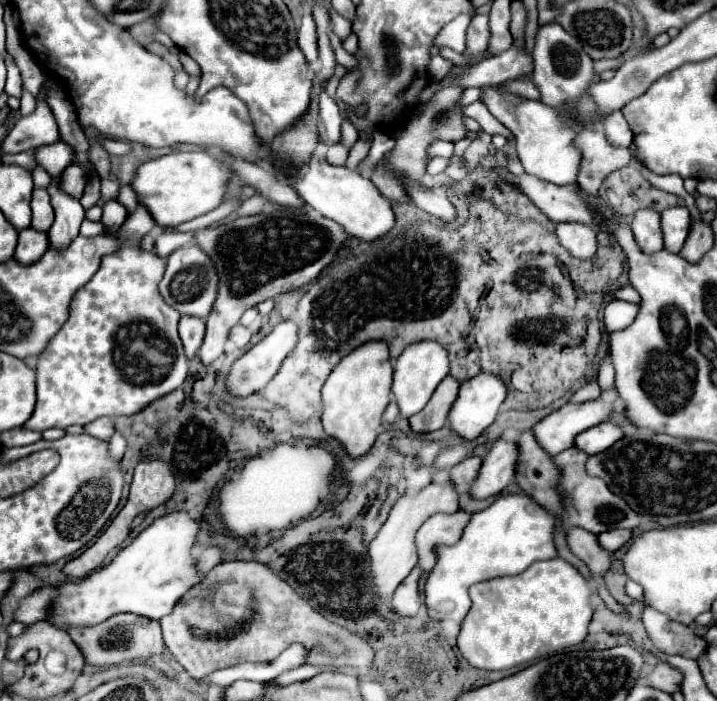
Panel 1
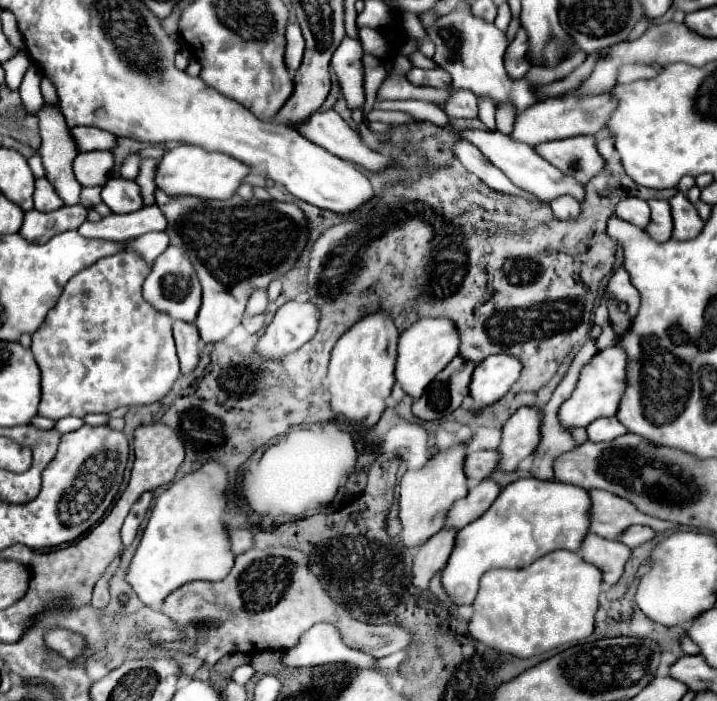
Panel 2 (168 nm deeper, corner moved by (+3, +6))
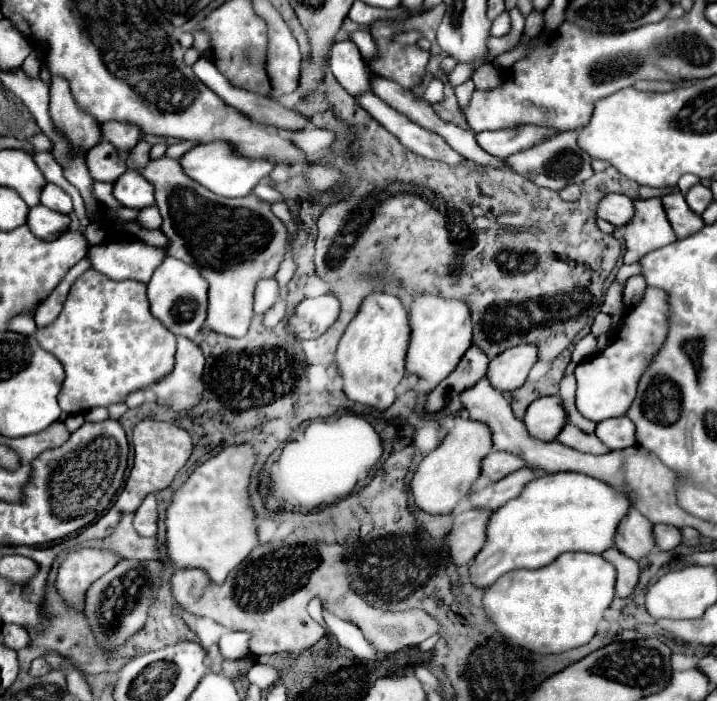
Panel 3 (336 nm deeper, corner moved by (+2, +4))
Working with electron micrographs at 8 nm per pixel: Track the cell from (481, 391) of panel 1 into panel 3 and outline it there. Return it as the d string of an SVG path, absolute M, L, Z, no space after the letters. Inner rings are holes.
M521 344L489 360L487 378L499 392L511 392L523 386L531 366L537 362L537 348Z

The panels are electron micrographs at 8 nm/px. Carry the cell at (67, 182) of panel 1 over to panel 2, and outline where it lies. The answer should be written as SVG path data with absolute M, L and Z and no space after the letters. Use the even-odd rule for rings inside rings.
M108 150L80 152L74 162L74 174L82 186L104 186L114 172L114 154Z

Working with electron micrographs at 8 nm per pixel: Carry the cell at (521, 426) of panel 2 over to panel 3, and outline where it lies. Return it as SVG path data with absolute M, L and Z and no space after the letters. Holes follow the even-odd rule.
M557 396L537 398L525 412L525 428L529 428L529 436L537 440L555 440L555 436L565 426L565 410Z

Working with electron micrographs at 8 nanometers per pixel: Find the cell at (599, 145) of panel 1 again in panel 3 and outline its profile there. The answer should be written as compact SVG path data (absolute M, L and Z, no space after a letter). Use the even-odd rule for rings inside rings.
M575 130L561 132L553 138L543 140L541 144L533 146L529 150L517 152L517 154L509 156L507 162L517 174L529 178L537 186L551 188L551 190L563 190L569 184L583 184L587 178L591 178L595 174L591 168L591 156L585 150L581 150L577 144L577 132Z

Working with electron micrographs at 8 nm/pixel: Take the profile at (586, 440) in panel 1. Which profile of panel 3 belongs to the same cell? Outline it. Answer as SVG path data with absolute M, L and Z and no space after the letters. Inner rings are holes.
M609 418L597 424L595 436L609 448L609 450L619 450L619 448L629 448L635 444L635 424L627 418Z

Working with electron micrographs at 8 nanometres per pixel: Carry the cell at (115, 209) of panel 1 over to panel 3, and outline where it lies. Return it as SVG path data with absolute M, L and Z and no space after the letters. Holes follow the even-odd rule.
M125 172L115 184L113 184L113 196L115 200L125 208L141 210L145 206L153 206L153 186L137 172Z

